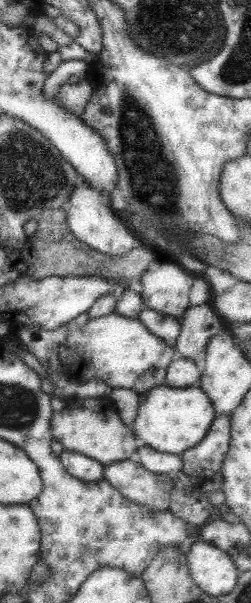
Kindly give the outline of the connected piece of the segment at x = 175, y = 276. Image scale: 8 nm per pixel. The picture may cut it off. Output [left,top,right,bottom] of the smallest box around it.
[139,262,193,320]

